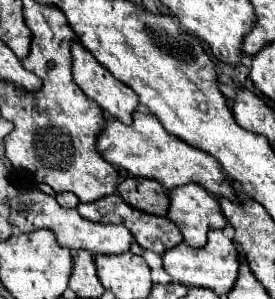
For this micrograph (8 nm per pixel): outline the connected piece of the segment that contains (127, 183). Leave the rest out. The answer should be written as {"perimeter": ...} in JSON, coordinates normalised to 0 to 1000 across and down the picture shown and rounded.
{"perimeter":[[[465,592],[429,619],[429,645],[465,686],[549,719],[600,722],[618,686],[611,639],[560,599]]]}

